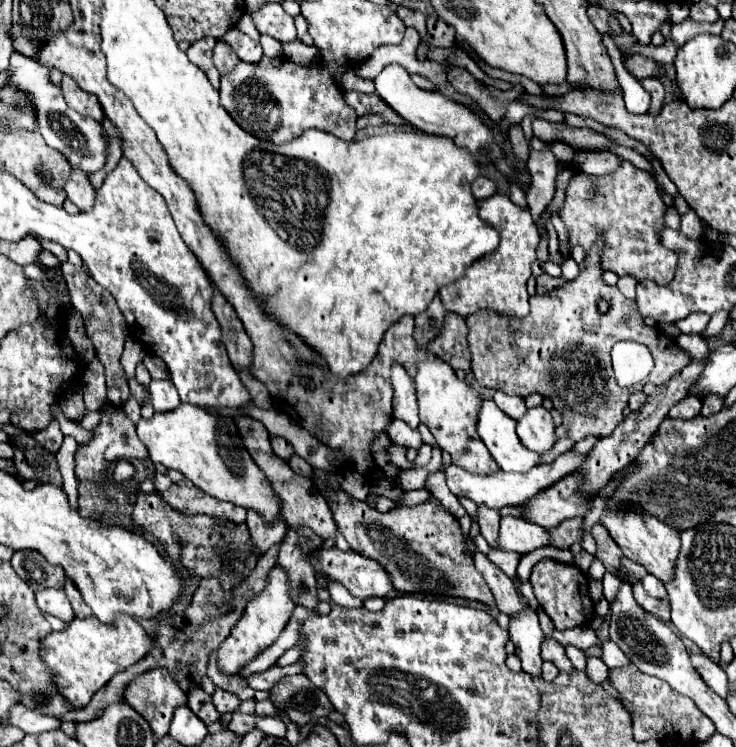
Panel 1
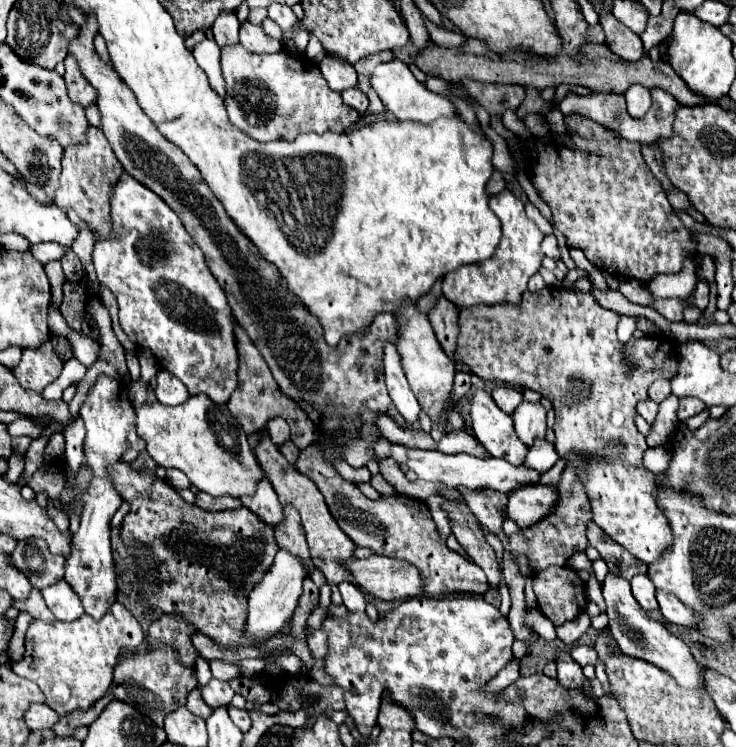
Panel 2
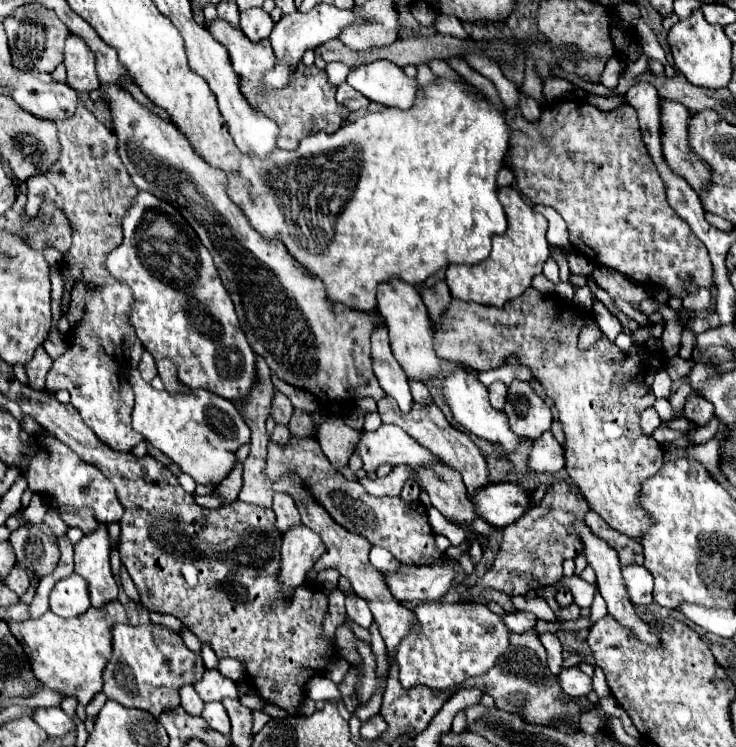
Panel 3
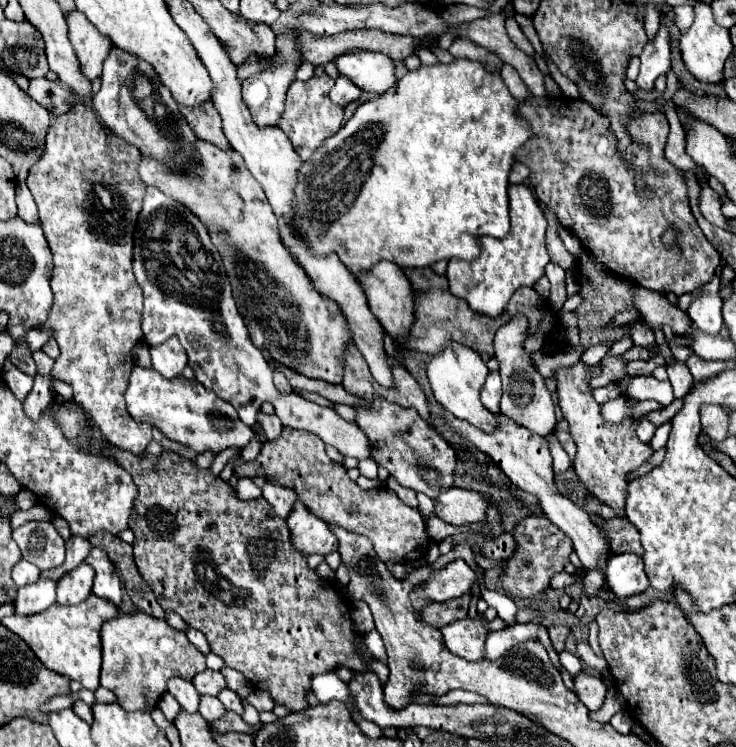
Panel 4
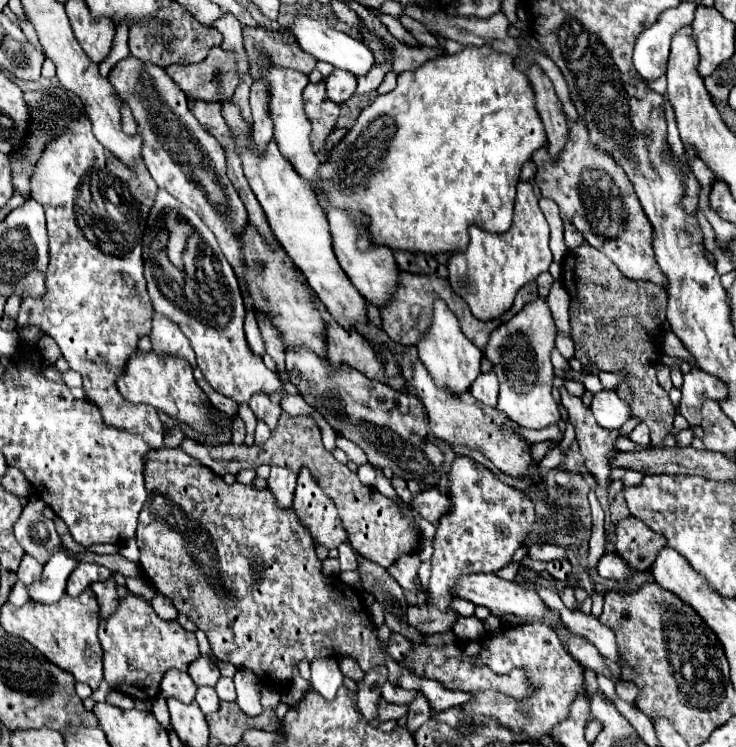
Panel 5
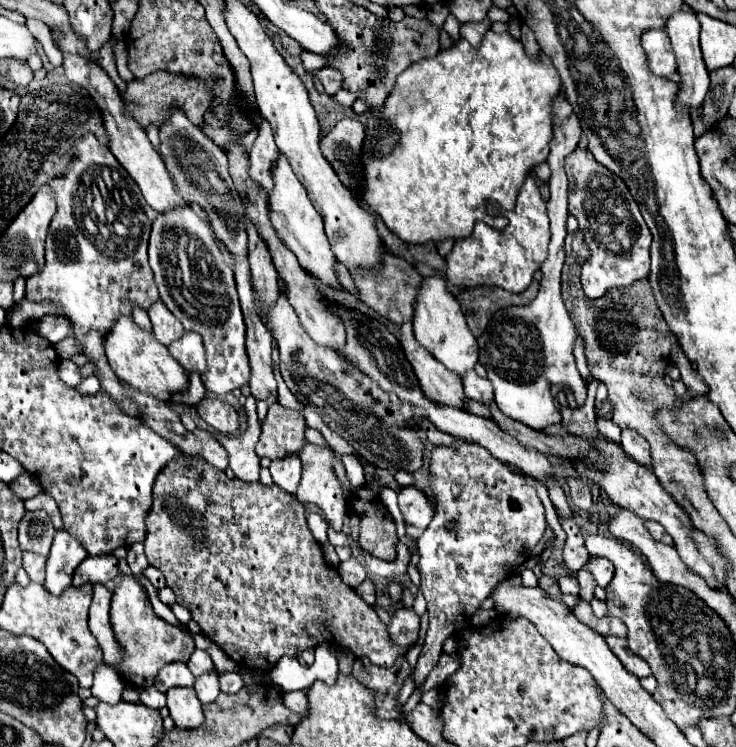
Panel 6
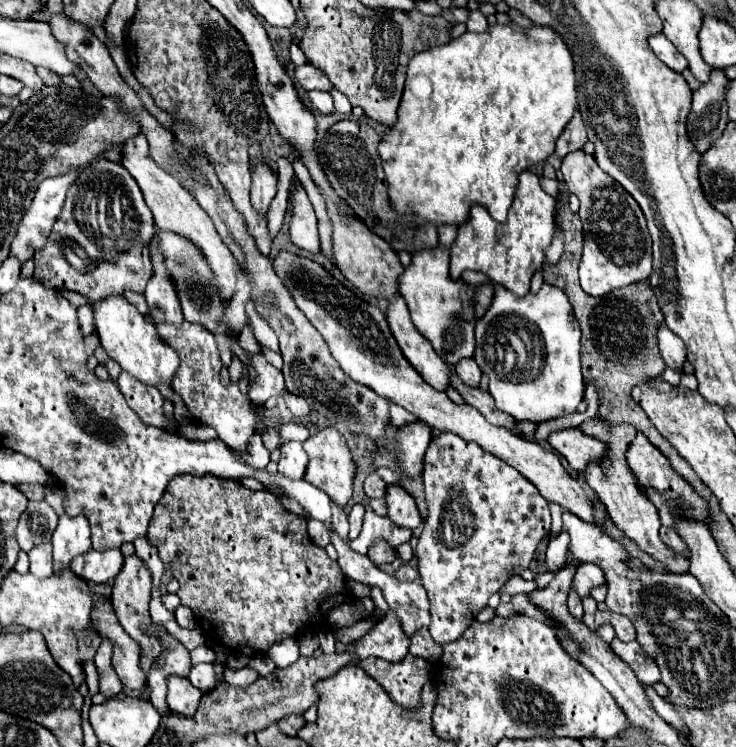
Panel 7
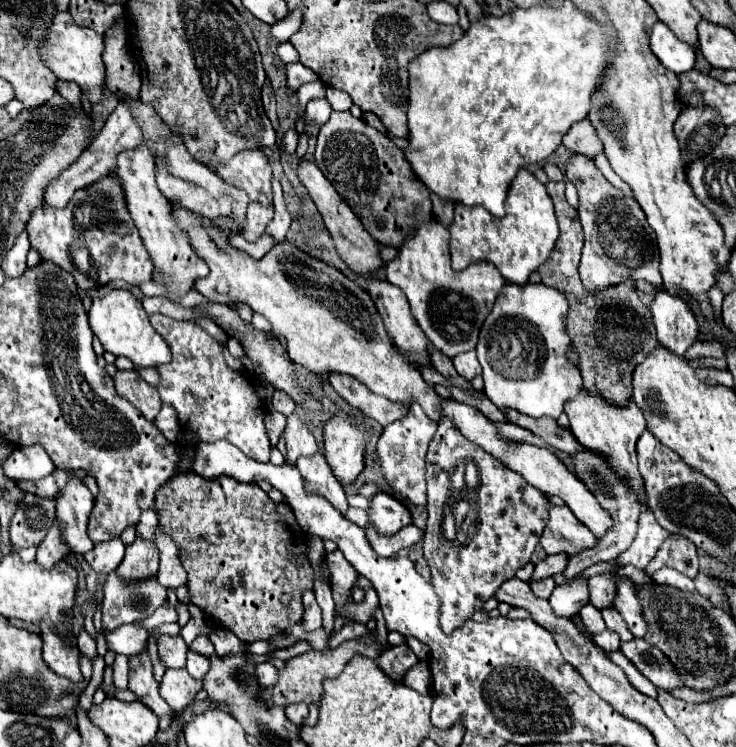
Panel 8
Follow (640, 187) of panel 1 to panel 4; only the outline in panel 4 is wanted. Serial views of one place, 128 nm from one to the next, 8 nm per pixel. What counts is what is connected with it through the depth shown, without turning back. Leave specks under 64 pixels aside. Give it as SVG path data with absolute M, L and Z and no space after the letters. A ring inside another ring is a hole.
M530 98L518 106L520 116L528 122L532 136L516 152L514 160L524 162L530 168L530 184L542 204L556 212L556 218L564 228L568 228L576 238L580 238L582 248L600 260L612 274L622 276L628 282L644 286L660 294L690 294L712 280L720 266L720 254L706 240L688 204L686 182L664 156L664 146L668 138L668 120L662 112L656 114L636 114L626 128L632 144L622 154L616 146L616 136L612 134L606 116L600 116L584 100L572 98ZM642 172L646 190L640 194L636 190L636 174ZM674 228L678 232L678 250L666 248L662 244L662 234Z

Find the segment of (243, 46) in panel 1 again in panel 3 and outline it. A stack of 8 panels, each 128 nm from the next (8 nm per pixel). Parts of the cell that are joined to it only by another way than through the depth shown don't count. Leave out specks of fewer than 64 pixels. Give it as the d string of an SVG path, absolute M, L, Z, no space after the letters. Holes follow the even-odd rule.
M250 8L240 14L240 28L248 40L260 42L270 36L274 22L272 22L270 14L266 14L262 8Z

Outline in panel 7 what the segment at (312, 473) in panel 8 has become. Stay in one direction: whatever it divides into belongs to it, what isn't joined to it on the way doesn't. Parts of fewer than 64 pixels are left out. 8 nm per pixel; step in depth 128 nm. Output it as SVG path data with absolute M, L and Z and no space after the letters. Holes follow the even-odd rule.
M332 504L332 526L342 540L348 540L348 516L344 508L336 508L336 504Z

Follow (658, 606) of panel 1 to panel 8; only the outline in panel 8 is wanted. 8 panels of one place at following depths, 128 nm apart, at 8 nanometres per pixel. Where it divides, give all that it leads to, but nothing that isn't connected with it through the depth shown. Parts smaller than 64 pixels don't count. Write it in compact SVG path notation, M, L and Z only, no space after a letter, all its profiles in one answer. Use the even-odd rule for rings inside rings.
M576 576L574 580L570 580L562 586L556 586L550 596L552 610L556 612L556 616L564 616L564 618L572 618L588 602L590 602L588 578L584 578L584 576Z

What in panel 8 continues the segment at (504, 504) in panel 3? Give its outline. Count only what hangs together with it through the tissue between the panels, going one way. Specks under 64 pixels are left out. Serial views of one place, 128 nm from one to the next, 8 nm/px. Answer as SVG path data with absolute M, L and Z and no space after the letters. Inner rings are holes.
M378 492L372 500L370 500L370 524L376 526L376 530L380 534L396 534L400 528L412 524L412 516L408 512L408 508L394 496Z

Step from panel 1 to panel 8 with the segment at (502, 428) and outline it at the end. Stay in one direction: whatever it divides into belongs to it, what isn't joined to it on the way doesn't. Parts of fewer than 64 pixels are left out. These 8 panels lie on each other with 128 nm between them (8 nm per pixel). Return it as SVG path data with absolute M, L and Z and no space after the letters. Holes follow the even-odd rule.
M438 220L422 224L418 232L408 238L404 246L400 246L398 256L386 264L386 278L406 294L412 316L434 348L438 348L448 358L454 358L476 348L480 326L486 320L496 296L500 294L504 280L498 268L492 268L492 264L476 264L454 272L450 268L448 242L448 228Z

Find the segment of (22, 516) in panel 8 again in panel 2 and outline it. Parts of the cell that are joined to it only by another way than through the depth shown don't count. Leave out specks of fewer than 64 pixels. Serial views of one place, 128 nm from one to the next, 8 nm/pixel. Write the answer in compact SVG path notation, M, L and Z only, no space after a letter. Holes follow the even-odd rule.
M42 540L18 542L12 562L38 590L56 584L64 576L64 558L52 556Z

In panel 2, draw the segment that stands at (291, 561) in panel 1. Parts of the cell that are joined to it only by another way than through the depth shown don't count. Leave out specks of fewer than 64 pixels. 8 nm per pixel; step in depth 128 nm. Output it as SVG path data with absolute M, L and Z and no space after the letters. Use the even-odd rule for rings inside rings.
M284 506L284 524L280 524L280 528L276 528L276 544L298 556L304 564L304 570L306 570L306 576L310 576L314 572L314 564L310 560L310 554L308 554L308 544L306 544L306 538L304 538L304 528L300 524L300 516L296 512L296 508L292 506Z

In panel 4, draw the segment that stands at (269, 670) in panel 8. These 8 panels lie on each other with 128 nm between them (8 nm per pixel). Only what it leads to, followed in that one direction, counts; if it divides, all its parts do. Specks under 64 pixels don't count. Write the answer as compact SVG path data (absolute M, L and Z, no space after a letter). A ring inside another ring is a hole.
M224 688L224 692L220 692L220 702L226 706L226 710L232 710L232 712L236 712L238 716L242 716L242 712L244 712L244 706L242 706L242 700L240 700L240 696L236 694L236 692L232 692L230 688Z

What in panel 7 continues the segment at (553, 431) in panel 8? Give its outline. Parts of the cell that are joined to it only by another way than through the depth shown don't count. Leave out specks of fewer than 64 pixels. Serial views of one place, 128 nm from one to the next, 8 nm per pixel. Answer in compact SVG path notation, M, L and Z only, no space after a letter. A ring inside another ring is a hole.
M566 428L566 430L552 432L548 442L578 472L586 472L588 464L598 462L598 460L604 462L608 458L606 444L592 438L592 436L586 436L578 428Z

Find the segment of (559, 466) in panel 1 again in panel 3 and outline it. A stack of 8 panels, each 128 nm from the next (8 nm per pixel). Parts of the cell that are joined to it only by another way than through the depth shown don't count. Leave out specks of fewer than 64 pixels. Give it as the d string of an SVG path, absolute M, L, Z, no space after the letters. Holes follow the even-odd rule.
M382 424L376 432L362 432L356 454L360 454L364 460L366 473L375 472L380 464L408 464L414 468L428 468L436 462L442 464L438 456L412 440L402 428L396 428L392 424Z

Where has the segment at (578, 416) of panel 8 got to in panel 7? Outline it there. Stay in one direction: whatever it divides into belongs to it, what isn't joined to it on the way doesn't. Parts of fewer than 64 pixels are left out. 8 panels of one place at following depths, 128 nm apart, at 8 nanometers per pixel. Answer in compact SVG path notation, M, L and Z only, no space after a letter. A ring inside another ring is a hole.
M596 416L586 420L580 426L582 432L586 432L588 436L608 444L608 462L604 464L590 464L586 470L586 482L596 490L600 502L606 506L608 516L612 520L612 524L624 532L626 538L634 540L638 544L640 550L648 552L654 560L658 560L660 564L664 564L666 572L672 574L684 574L688 570L686 564L686 556L674 552L672 548L668 548L660 536L658 536L658 528L660 528L660 520L658 520L658 510L650 500L644 500L644 496L640 496L640 490L636 488L636 478L632 474L632 470L628 468L628 462L624 460L624 452L632 440L632 436L636 436L636 428L630 424L610 424L604 418Z

